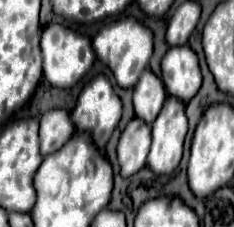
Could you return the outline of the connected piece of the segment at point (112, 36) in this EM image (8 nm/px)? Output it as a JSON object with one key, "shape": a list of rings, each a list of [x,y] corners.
{"shape":[[[122,18],[122,20],[116,20],[112,22],[110,26],[102,28],[94,40],[92,40],[92,46],[94,46],[94,52],[98,56],[100,62],[104,62],[120,88],[134,88],[140,74],[146,70],[148,62],[150,62],[150,56],[152,56],[152,32],[140,24],[138,20],[134,18]]]}

